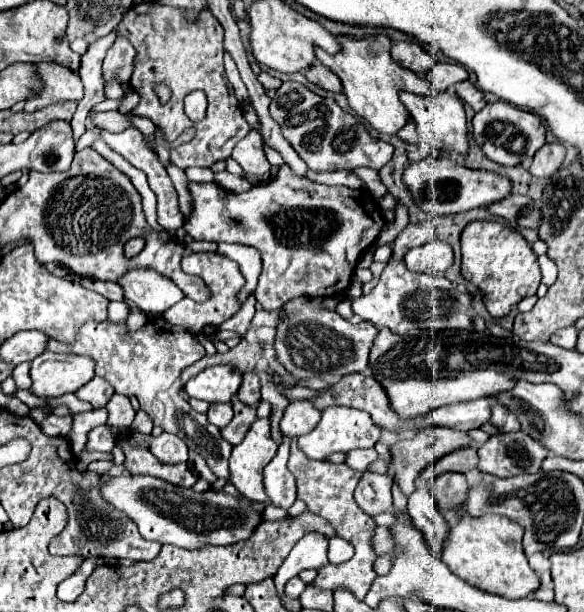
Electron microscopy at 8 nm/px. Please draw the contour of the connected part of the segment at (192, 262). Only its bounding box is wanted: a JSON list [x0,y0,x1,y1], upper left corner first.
[163,253,245,333]

